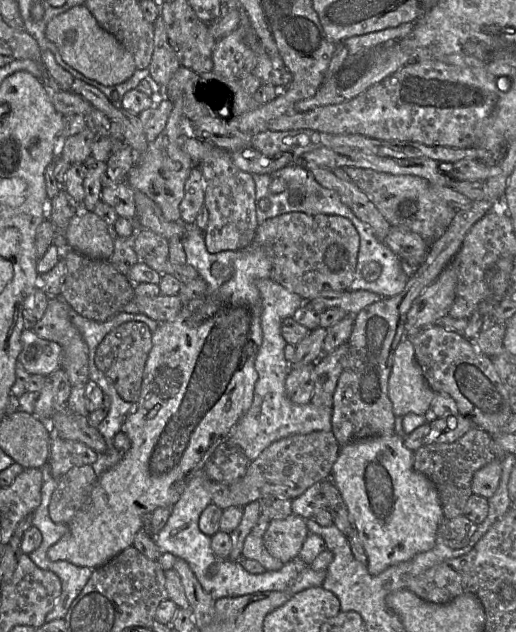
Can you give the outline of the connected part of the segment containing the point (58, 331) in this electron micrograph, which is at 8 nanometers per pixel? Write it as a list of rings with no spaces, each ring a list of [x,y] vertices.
[[[50,297],[43,317],[32,329],[39,337],[61,346],[61,368],[74,387],[90,383],[89,349],[71,321],[71,312],[72,308],[62,297]]]

